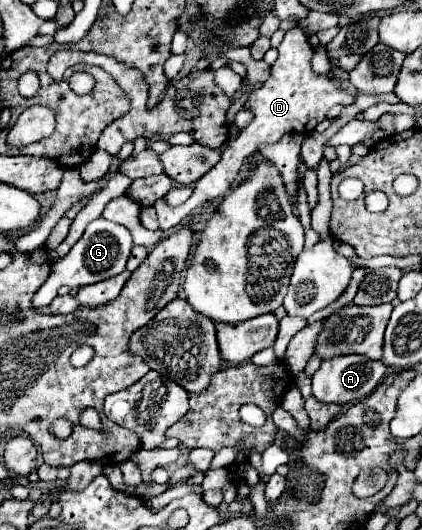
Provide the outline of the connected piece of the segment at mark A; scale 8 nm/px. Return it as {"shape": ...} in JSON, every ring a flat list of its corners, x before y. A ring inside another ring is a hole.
{"shape":[[356,356,332,358,328,362,322,362,318,372,312,376,312,396,324,404,348,404,354,400,362,400,372,390,376,390,386,370,388,368,382,362,368,360,368,358,356,358]]}

